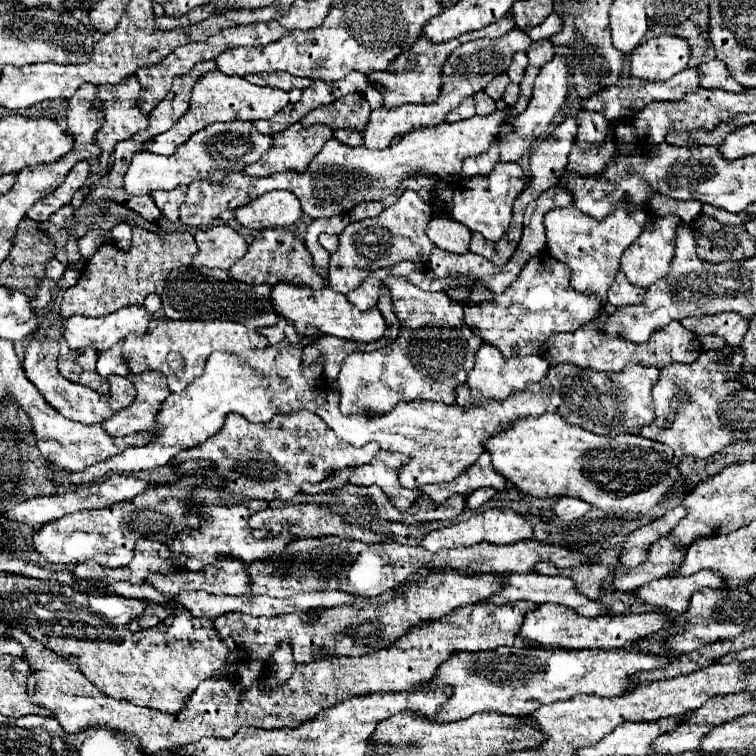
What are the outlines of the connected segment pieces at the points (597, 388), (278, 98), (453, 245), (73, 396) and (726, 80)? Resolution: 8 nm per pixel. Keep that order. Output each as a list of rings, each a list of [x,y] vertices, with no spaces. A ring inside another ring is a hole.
[[[559,365],[551,367],[543,381],[531,383],[527,389],[513,393],[503,403],[491,401],[487,407],[469,409],[445,403],[399,403],[399,407],[395,407],[391,413],[377,417],[345,417],[337,407],[339,393],[335,385],[335,389],[327,391],[327,405],[319,407],[317,415],[343,443],[361,447],[369,441],[375,441],[385,451],[399,451],[407,455],[409,463],[399,469],[399,483],[405,489],[417,491],[427,483],[445,483],[457,479],[483,453],[483,439],[489,439],[491,435],[507,429],[515,419],[525,419],[529,415],[539,417],[547,411],[557,411],[565,415],[567,423],[579,425],[595,435],[637,433],[641,425],[651,423],[655,417],[651,387],[657,383],[657,379],[657,367],[627,365],[623,371],[607,375],[575,365]]]
[[[207,71],[201,79],[197,79],[197,83],[193,85],[191,91],[191,101],[189,101],[189,109],[187,113],[165,133],[149,139],[143,143],[145,151],[151,153],[163,153],[169,155],[171,151],[175,151],[175,147],[179,143],[185,143],[193,131],[199,131],[215,121],[255,121],[255,119],[271,119],[275,113],[279,113],[285,105],[289,103],[289,95],[285,91],[279,89],[271,89],[271,87],[259,87],[259,85],[251,85],[247,83],[243,77],[227,77],[221,71]]]
[[[433,217],[427,227],[427,237],[443,251],[453,251],[457,255],[469,251],[471,229],[451,217]]]
[[[31,337],[27,343],[27,349],[25,349],[23,369],[27,373],[27,379],[39,389],[39,393],[45,397],[45,401],[61,415],[67,415],[67,419],[75,419],[75,421],[81,421],[87,425],[101,423],[103,419],[111,417],[115,411],[127,407],[133,401],[135,389],[133,389],[131,379],[115,375],[115,377],[111,377],[111,395],[99,395],[89,387],[71,383],[65,377],[61,377],[57,371],[57,355],[59,355],[57,341],[49,339],[49,337]]]
[[[711,59],[707,63],[699,65],[699,71],[703,71],[703,79],[701,79],[701,87],[705,89],[723,89],[723,91],[731,91],[731,93],[741,93],[745,91],[741,83],[737,83],[725,65],[721,65],[719,59]]]

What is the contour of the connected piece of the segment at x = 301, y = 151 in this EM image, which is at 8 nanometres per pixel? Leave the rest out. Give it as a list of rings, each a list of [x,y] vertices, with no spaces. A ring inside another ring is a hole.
[[[293,123],[285,131],[273,135],[271,149],[257,163],[245,167],[245,173],[267,177],[277,171],[303,171],[331,137],[333,131],[323,125],[303,127],[301,123]]]

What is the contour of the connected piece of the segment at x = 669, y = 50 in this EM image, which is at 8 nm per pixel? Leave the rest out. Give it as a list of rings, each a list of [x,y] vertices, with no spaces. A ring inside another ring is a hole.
[[[675,35],[653,37],[631,53],[631,75],[645,81],[665,81],[689,63],[689,41]]]

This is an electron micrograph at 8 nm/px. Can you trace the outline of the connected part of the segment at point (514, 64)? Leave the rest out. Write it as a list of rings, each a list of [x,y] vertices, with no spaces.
[[[517,51],[517,53],[513,55],[513,61],[511,61],[509,71],[507,71],[511,83],[521,83],[523,73],[525,73],[525,69],[527,69],[527,63],[529,63],[529,59],[527,59],[527,55],[525,55],[523,51]]]

